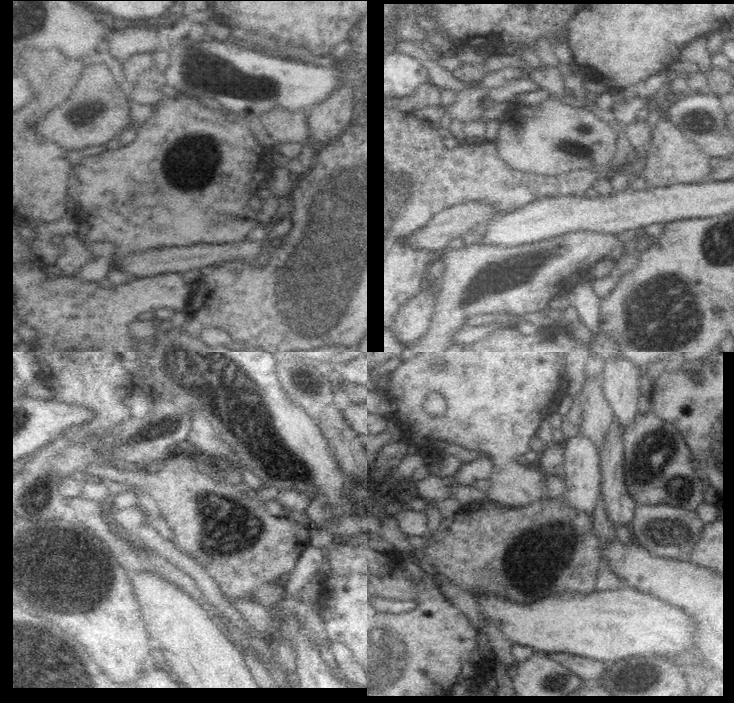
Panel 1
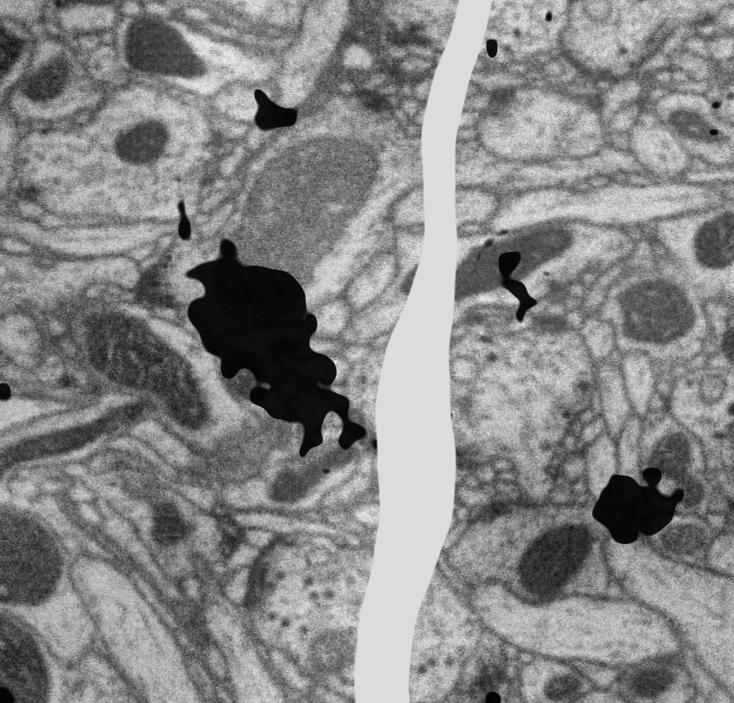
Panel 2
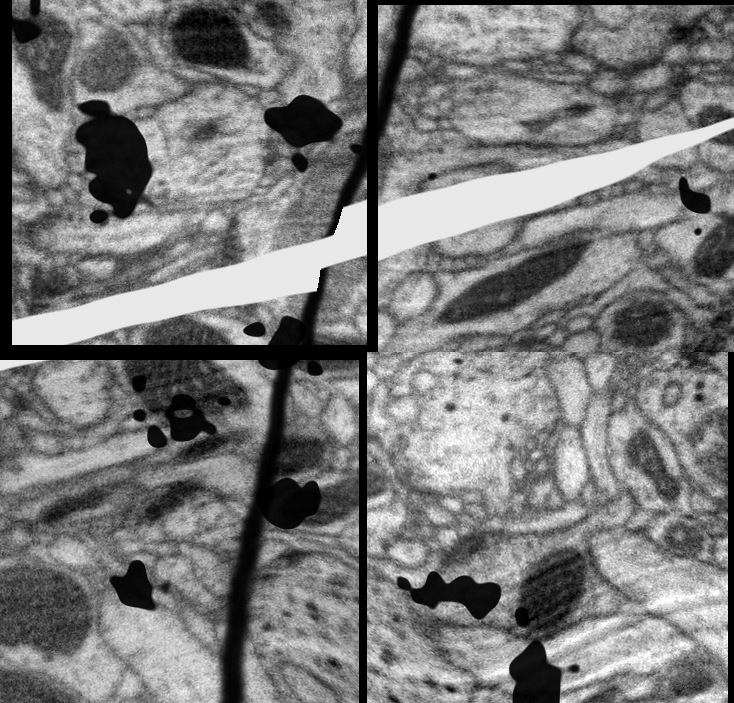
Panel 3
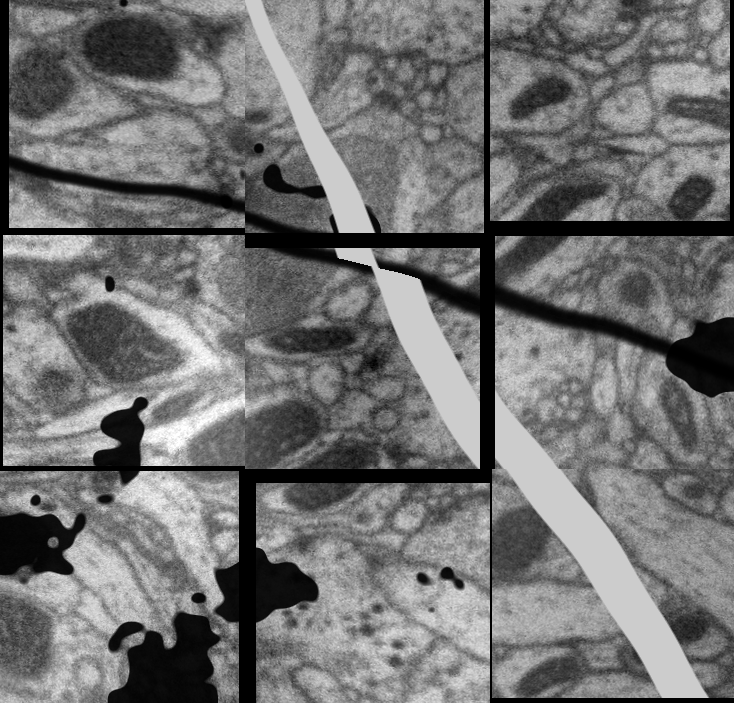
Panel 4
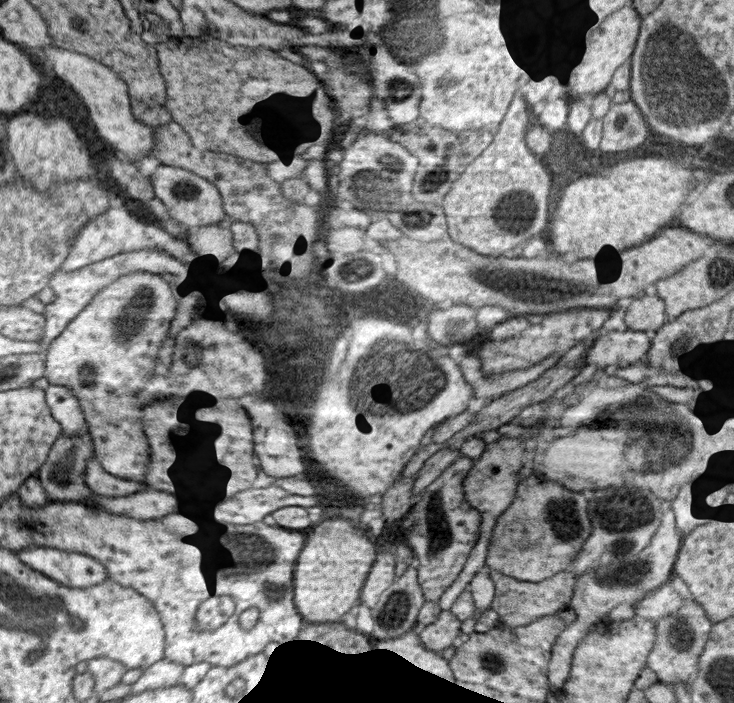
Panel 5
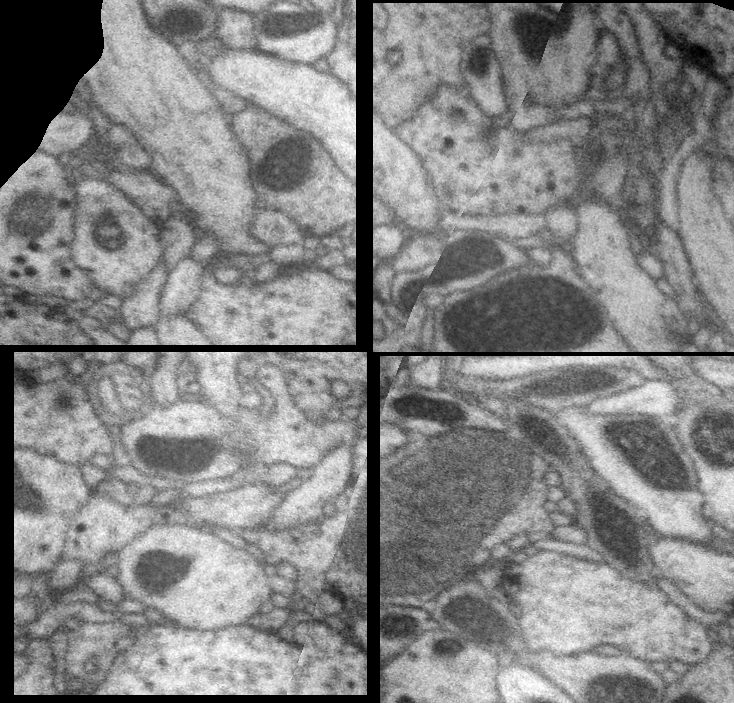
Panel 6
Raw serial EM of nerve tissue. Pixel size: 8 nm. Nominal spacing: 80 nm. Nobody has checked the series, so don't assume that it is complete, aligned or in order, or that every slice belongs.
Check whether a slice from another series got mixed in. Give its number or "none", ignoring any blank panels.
5

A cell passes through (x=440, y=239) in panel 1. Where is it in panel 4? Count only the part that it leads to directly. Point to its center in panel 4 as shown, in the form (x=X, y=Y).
(x=478, y=202)

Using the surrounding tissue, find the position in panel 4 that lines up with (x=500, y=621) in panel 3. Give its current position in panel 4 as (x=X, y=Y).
(x=472, y=578)

